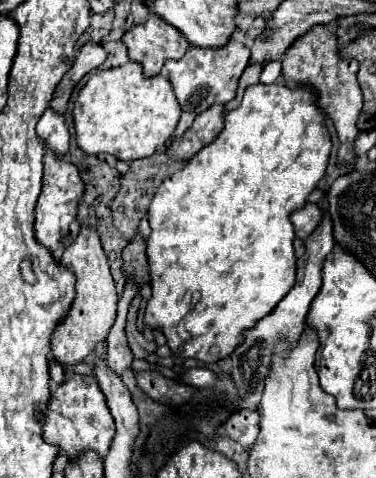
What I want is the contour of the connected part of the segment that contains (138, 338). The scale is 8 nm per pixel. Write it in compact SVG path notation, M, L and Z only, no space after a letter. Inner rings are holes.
M135 298L129 306L129 314L127 314L127 326L125 326L125 334L127 334L127 340L129 340L129 348L133 352L135 358L145 358L149 354L155 352L155 342L145 342L143 334L137 330L135 326L135 320L137 320L137 312L135 312L135 302L139 302L139 298Z

